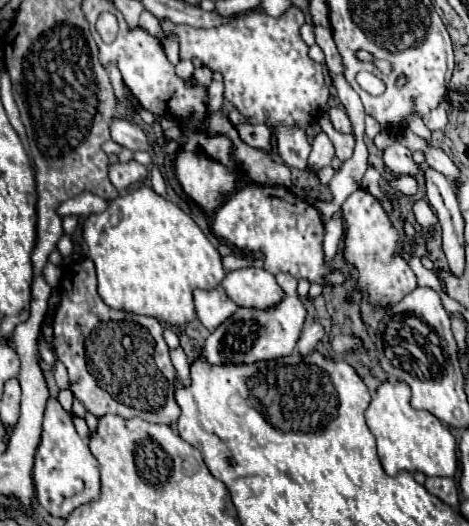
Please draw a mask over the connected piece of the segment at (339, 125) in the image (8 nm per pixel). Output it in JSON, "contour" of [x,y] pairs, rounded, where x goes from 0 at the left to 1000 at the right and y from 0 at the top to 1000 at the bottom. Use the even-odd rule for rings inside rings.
{"contour":[[[710,202],[710,205],[701,205],[697,217],[701,217],[701,228],[706,228],[706,236],[710,236],[714,247],[723,247],[723,251],[731,251],[731,255],[753,255],[753,240],[748,240],[744,221],[736,217],[731,205]]]}

